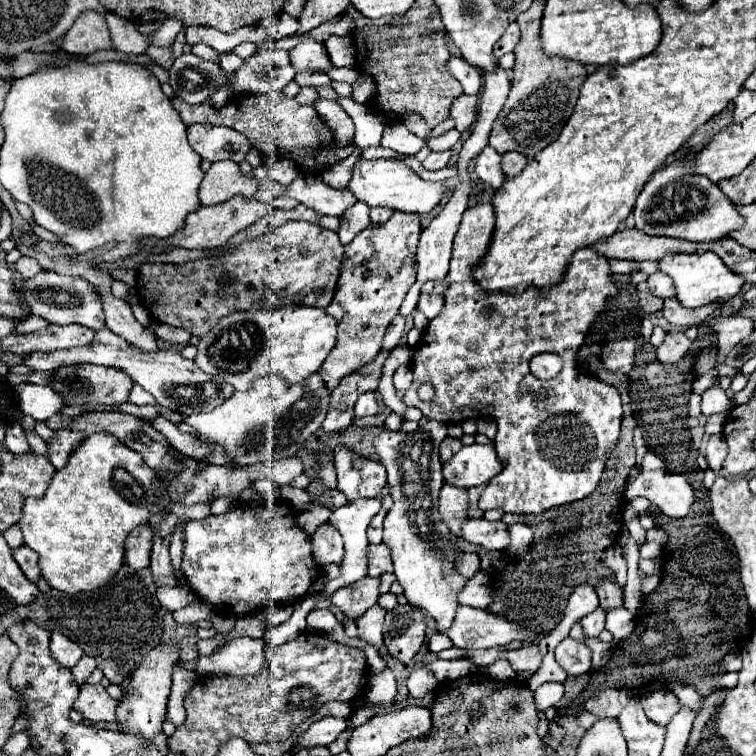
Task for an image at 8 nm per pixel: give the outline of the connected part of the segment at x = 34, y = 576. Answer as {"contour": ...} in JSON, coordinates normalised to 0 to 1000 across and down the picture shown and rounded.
{"contour":[[[29,721],[26,726],[21,726],[21,729],[19,729],[19,739],[21,739],[21,745],[26,747],[29,758],[32,758],[42,771],[48,771],[48,769],[56,763],[53,750],[50,750],[50,731],[45,731],[40,724]]]}

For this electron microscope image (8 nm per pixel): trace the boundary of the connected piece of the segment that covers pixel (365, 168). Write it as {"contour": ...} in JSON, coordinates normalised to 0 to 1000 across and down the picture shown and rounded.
{"contour":[[[474,210],[460,250],[471,258],[474,266],[481,266],[487,274],[516,274],[524,279],[548,282],[569,282],[582,269],[590,253],[587,242],[561,239],[550,226],[545,226],[540,218],[524,210]]]}

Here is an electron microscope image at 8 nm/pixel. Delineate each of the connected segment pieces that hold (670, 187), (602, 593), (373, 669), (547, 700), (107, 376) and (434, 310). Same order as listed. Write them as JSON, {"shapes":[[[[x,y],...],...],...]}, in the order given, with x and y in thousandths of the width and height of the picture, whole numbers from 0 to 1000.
{"shapes":[[[[889,213],[868,226],[839,271],[841,300],[854,311],[881,311],[910,319],[950,319],[981,298],[981,287],[966,263],[939,237],[913,226],[915,216]]],[[[794,769],[794,774],[788,776],[788,784],[794,790],[794,803],[799,808],[810,808],[823,803],[823,779],[817,776],[817,771],[810,769]]],[[[484,856],[481,864],[484,864],[484,877],[487,877],[487,888],[489,890],[500,890],[500,888],[508,888],[511,885],[511,874],[505,872],[505,866],[503,866],[500,858]]],[[[720,903],[706,914],[706,925],[709,925],[709,935],[714,940],[722,940],[725,935],[735,933],[746,919],[746,906],[743,903]]],[[[93,483],[93,485],[79,485],[71,491],[71,507],[69,507],[69,515],[77,517],[85,528],[87,528],[87,536],[114,536],[114,533],[122,533],[122,536],[161,536],[167,533],[169,528],[169,520],[175,515],[175,501],[167,499],[164,491],[153,491],[151,485],[132,485],[132,483]]],[[[556,390],[553,396],[553,409],[566,419],[566,422],[574,422],[587,406],[587,393],[585,390]]]]}

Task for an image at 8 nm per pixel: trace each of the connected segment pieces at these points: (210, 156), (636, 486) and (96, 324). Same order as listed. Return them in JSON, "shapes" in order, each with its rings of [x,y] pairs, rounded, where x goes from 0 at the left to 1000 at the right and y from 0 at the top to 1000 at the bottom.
{"shapes":[[[[267,163],[251,165],[249,187],[267,210],[275,210],[280,216],[296,210],[317,216],[331,200],[331,187],[323,179],[317,179],[304,168],[288,165],[267,165]]],[[[881,620],[873,623],[849,623],[828,647],[828,663],[839,657],[854,657],[862,668],[873,673],[873,679],[884,684],[907,684],[918,665],[918,647],[902,631],[884,626]]],[[[53,358],[42,369],[32,369],[29,374],[29,390],[34,403],[40,406],[40,417],[50,417],[66,427],[74,430],[111,430],[124,438],[138,435],[138,417],[135,417],[135,401],[127,388],[127,382],[108,366],[93,366],[93,364],[77,364],[71,358]]]]}

